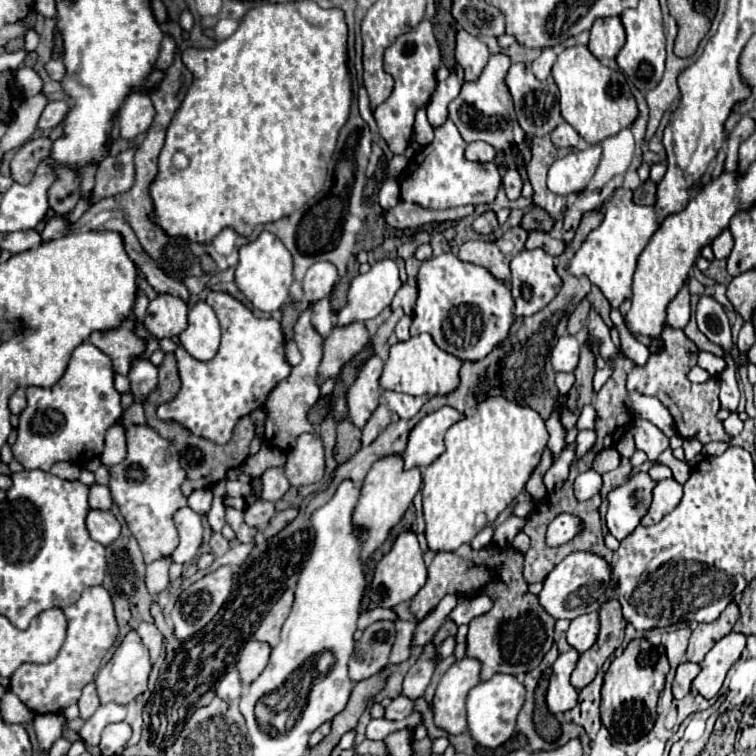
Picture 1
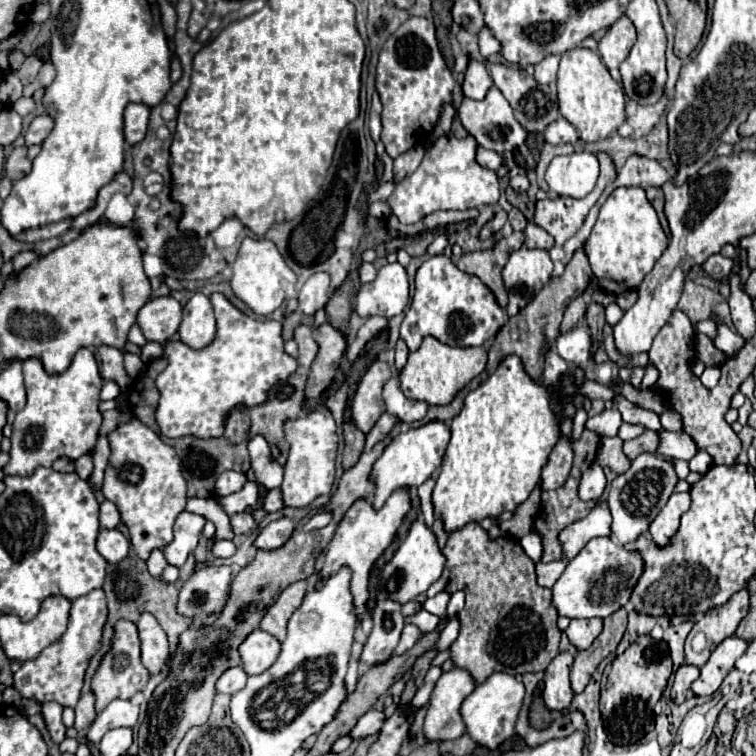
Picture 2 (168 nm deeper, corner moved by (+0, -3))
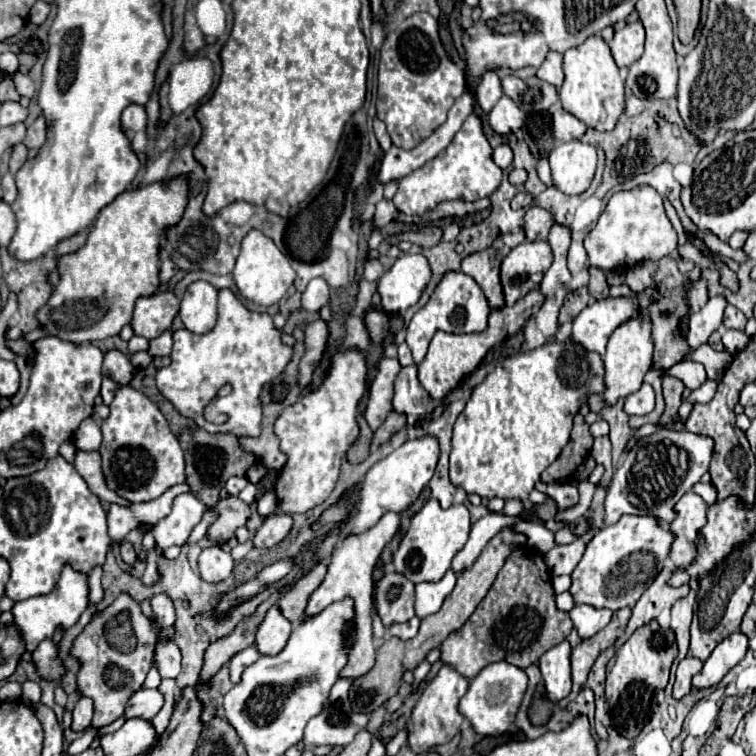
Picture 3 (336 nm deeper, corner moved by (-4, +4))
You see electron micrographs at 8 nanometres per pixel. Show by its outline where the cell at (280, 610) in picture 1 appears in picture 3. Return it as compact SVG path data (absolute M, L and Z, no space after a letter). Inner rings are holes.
M317 563L307 575L303 575L281 599L279 599L279 609L281 613L293 623L297 625L299 619L303 619L303 611L307 607L307 599L311 595L311 591L315 591L315 587L319 587L319 583L325 579L327 573L327 565L325 563Z

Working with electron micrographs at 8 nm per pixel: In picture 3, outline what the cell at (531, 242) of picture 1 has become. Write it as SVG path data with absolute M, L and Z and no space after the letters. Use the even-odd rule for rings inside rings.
M529 207L525 213L525 239L527 241L545 241L547 233L553 225L553 217L549 211L541 207Z

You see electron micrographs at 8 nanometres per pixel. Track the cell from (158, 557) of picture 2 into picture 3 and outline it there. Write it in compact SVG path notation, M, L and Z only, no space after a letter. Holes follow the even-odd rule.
M77 449L75 451L75 459L73 459L73 467L79 471L79 475L85 479L87 487L103 501L109 501L109 503L119 503L119 505L127 505L129 501L121 499L119 495L115 495L107 485L105 485L105 479L103 479L103 473L101 473L101 455L97 451L81 451Z

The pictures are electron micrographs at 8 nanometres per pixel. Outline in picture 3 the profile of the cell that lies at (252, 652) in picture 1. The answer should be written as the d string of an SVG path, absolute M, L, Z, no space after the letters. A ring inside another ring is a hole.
M277 605L267 611L265 621L259 625L255 645L261 655L277 655L291 635L291 623L283 617Z

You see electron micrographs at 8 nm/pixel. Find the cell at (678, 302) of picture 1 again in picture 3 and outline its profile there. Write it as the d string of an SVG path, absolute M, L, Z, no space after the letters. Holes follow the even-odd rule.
M729 329L723 333L723 345L731 355L737 355L739 351L743 351L743 347L747 347L747 343L749 343L749 337L743 331Z

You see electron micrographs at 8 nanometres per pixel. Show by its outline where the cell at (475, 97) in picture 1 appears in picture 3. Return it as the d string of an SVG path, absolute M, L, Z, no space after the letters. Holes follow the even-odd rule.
M503 95L499 103L493 107L493 111L489 113L489 125L499 135L515 133L523 125L523 121L525 121L523 111L507 95Z

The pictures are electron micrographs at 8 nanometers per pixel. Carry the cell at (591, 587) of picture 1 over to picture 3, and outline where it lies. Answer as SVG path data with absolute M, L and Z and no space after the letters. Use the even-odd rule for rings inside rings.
M623 515L615 525L603 527L587 545L583 559L573 571L571 595L575 603L587 603L593 607L607 607L611 611L633 607L639 595L655 581L655 575L663 569L675 535L669 525L659 523L653 515Z

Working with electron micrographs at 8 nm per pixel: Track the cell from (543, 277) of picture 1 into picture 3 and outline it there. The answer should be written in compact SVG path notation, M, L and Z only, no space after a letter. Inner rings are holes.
M525 241L517 245L501 263L501 285L505 293L505 303L511 307L531 289L539 287L551 263L553 253L547 241Z

